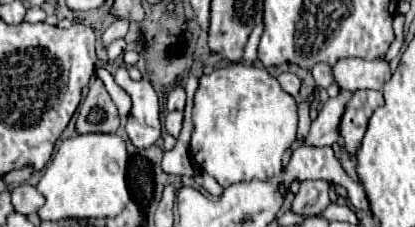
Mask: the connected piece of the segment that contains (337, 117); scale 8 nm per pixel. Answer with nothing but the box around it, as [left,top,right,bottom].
[305,90,353,146]

